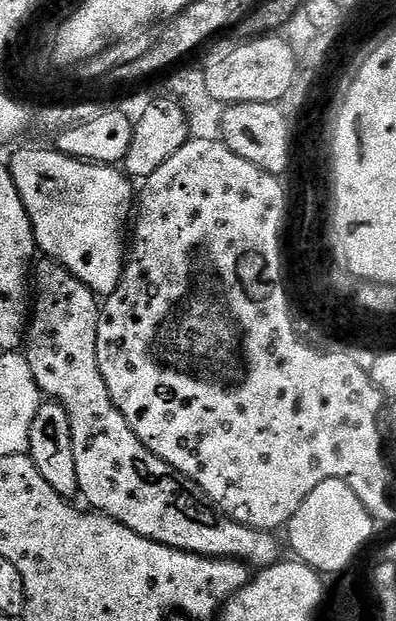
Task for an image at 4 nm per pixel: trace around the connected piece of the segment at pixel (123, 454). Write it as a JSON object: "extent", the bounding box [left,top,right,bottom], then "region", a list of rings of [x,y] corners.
{"extent":[23,259,279,570],"region":[[[41,259],[31,269],[31,320],[25,329],[23,352],[31,367],[31,375],[50,402],[59,404],[71,421],[71,443],[75,447],[75,475],[79,475],[79,493],[90,510],[131,527],[135,535],[143,535],[155,543],[163,543],[172,549],[203,555],[204,557],[227,557],[231,561],[243,561],[254,570],[268,569],[279,560],[277,541],[267,529],[252,529],[240,525],[231,518],[219,515],[199,496],[194,481],[184,477],[159,455],[144,445],[129,429],[127,419],[113,406],[111,391],[103,383],[97,354],[97,332],[101,318],[98,294],[90,291],[71,271],[57,261]]]}

